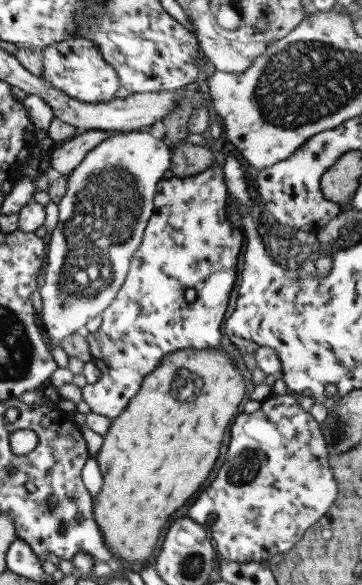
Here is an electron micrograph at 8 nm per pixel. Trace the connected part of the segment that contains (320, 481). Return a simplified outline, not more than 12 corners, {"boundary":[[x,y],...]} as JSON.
{"boundary":[[271,393],[230,424],[186,517],[218,558],[290,551],[338,494],[313,414]]}

